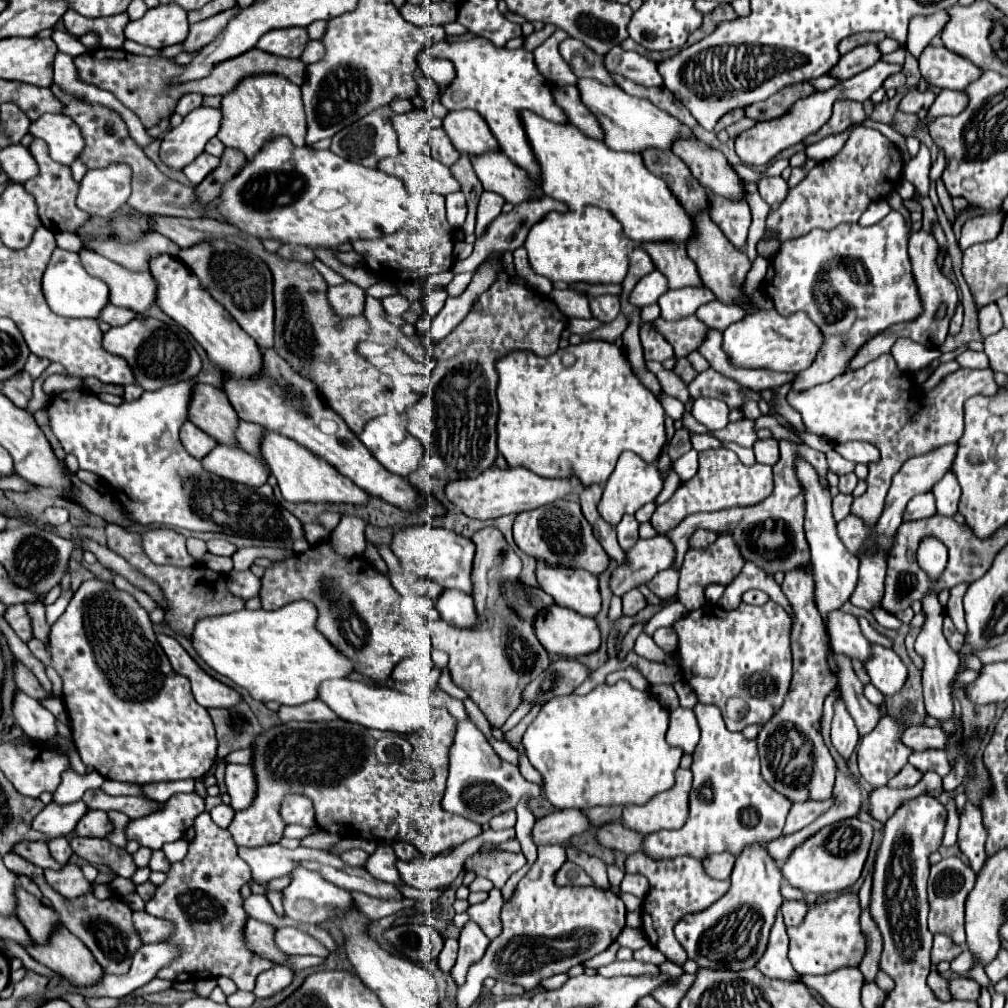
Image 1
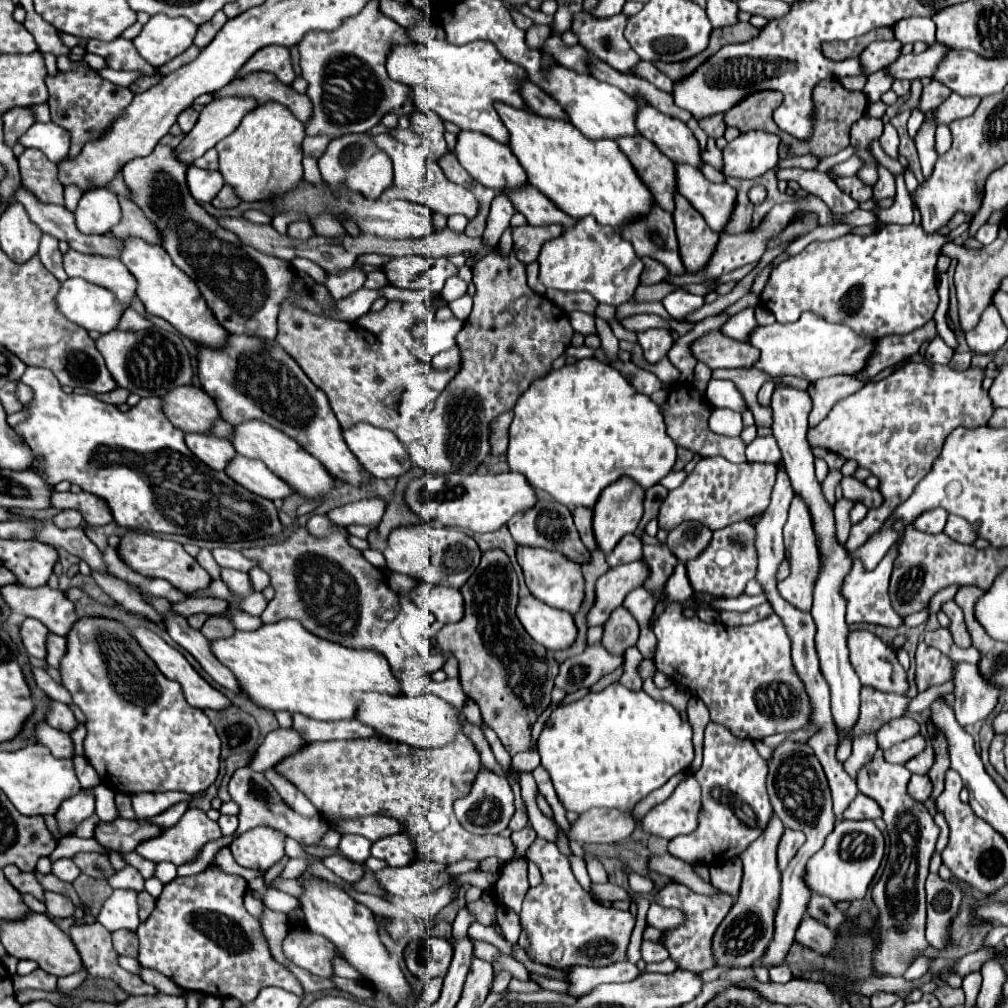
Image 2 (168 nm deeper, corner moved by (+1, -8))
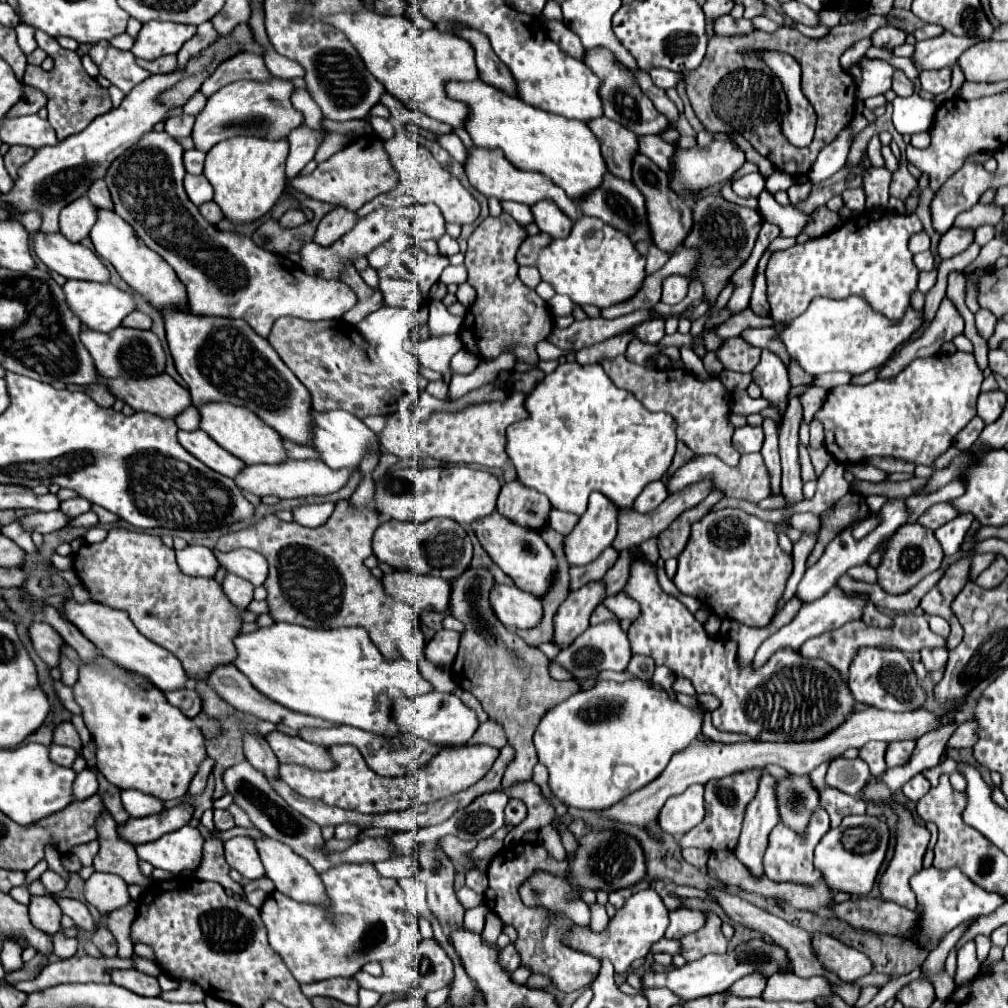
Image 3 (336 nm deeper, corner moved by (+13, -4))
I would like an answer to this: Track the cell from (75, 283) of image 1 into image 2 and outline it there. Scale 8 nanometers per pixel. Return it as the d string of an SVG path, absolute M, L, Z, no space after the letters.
M84 279L64 281L56 303L60 313L64 313L72 323L98 333L114 331L126 309L116 301L112 291Z

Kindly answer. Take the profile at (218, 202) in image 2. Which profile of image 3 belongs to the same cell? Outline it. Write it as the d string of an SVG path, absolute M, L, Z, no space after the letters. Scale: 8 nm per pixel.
M208 201L208 203L200 205L200 213L202 213L212 225L216 225L216 223L222 219L222 209L220 209L214 201Z

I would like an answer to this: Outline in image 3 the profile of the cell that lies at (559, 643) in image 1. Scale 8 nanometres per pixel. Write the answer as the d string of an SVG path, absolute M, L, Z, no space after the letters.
M496 585L492 589L490 603L506 629L532 629L542 621L540 599L516 585Z

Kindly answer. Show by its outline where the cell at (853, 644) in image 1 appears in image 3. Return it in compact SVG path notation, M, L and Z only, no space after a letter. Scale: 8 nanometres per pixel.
M864 647L856 651L856 657L852 657L852 665L848 669L848 689L856 701L888 711L914 711L926 699L924 691L918 687L918 679L908 657L902 651L884 647Z

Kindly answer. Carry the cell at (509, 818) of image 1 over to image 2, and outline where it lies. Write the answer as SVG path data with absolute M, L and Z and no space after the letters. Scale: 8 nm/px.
M518 809L518 811L514 813L512 821L510 821L510 829L512 829L512 831L520 831L520 829L524 829L526 825L528 825L528 813L526 813L524 809Z

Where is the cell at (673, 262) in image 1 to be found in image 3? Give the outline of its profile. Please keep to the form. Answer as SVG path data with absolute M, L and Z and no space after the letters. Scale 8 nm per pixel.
M606 175L604 183L580 203L580 209L584 215L598 217L604 223L612 225L614 229L624 231L634 243L638 243L638 241L654 243L652 233L648 229L648 213L646 213L646 205L644 205L644 195L630 181L624 181L624 179L614 177L614 175Z

